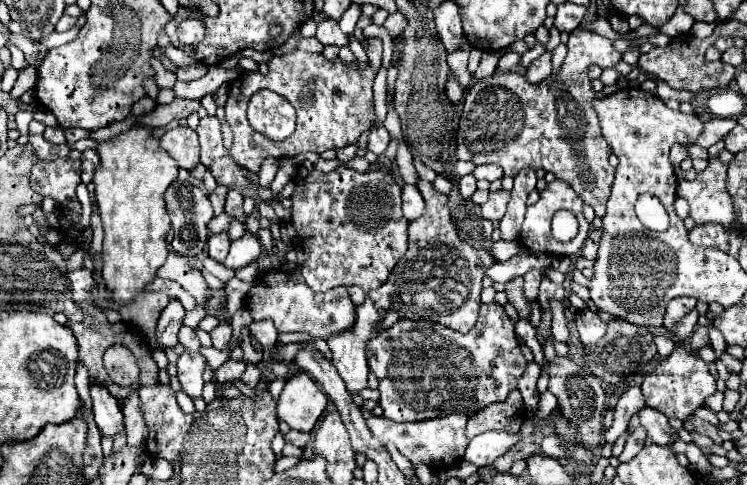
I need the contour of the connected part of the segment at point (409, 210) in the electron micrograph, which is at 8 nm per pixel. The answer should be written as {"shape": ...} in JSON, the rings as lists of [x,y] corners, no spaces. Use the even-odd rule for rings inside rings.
{"shape":[[[405,184],[403,186],[403,216],[411,222],[423,214],[423,208],[425,208],[425,202],[423,202],[417,186]]]}

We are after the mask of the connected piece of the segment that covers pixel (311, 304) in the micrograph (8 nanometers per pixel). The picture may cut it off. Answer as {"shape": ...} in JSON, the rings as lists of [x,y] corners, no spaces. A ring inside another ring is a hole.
{"shape":[[[271,268],[259,272],[255,276],[253,286],[247,292],[245,308],[253,314],[255,322],[271,318],[277,332],[305,332],[313,338],[323,340],[351,328],[355,322],[355,308],[347,288],[335,288],[329,290],[327,294],[317,294],[303,282],[303,274],[299,274],[297,268],[295,270]]]}

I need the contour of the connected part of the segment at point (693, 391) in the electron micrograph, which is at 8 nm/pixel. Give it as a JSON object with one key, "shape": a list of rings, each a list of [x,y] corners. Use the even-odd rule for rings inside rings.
{"shape":[[[675,348],[651,374],[645,376],[641,390],[647,406],[667,414],[669,418],[687,418],[697,408],[705,406],[705,398],[715,392],[715,378],[709,374],[709,368],[701,358],[693,356],[685,348]]]}

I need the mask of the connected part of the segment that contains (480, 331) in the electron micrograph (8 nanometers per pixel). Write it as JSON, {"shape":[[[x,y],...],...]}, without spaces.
{"shape":[[[497,302],[481,304],[479,320],[469,334],[459,334],[435,322],[399,320],[395,326],[381,330],[379,336],[369,340],[367,356],[371,372],[379,378],[383,416],[393,422],[421,422],[451,412],[471,416],[487,404],[503,402],[509,392],[517,388],[523,368],[527,366],[525,356],[521,352],[521,344],[515,334],[515,326],[505,314],[503,306],[499,306]]]}

